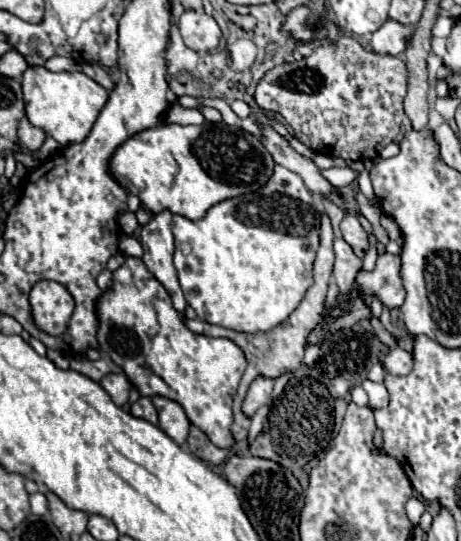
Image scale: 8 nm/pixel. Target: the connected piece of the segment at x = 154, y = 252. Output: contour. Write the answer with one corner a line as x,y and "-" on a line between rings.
169,211
153,215
153,219
141,229
141,245
145,251
141,257
143,263
167,289
173,299
173,307
177,311
185,311
187,301
183,297
183,291
177,281
177,271
173,267
173,233

